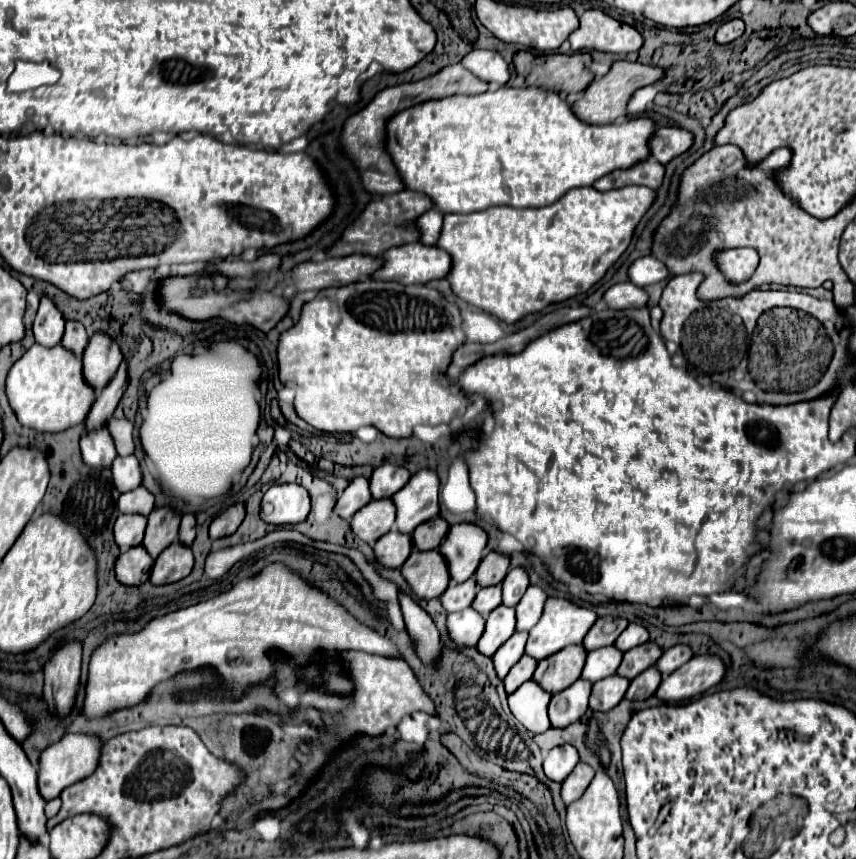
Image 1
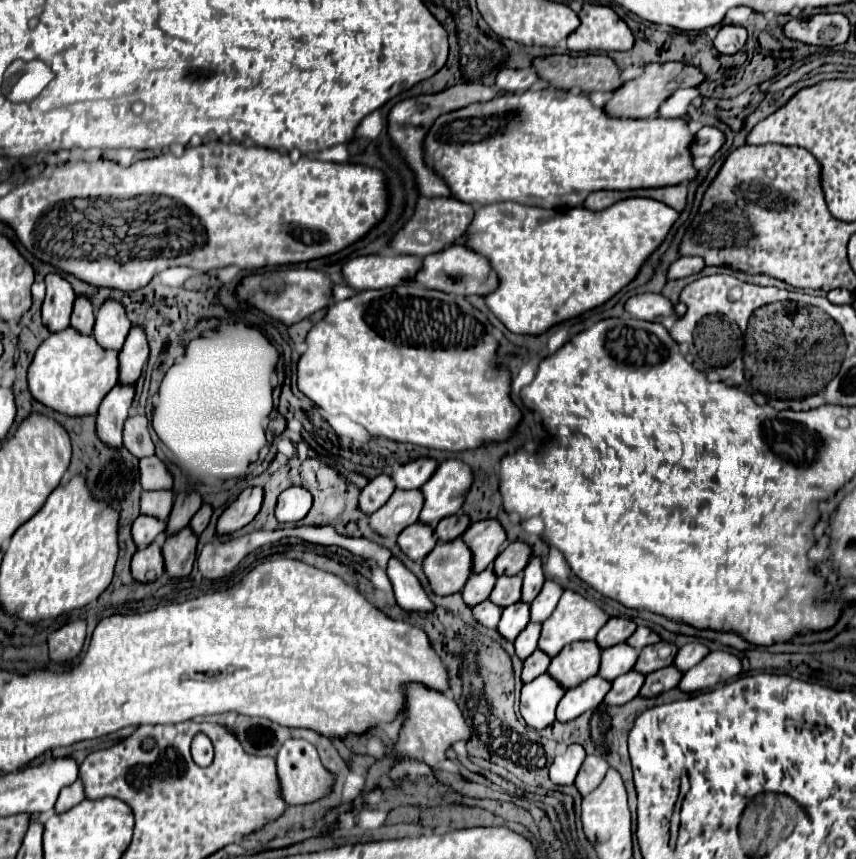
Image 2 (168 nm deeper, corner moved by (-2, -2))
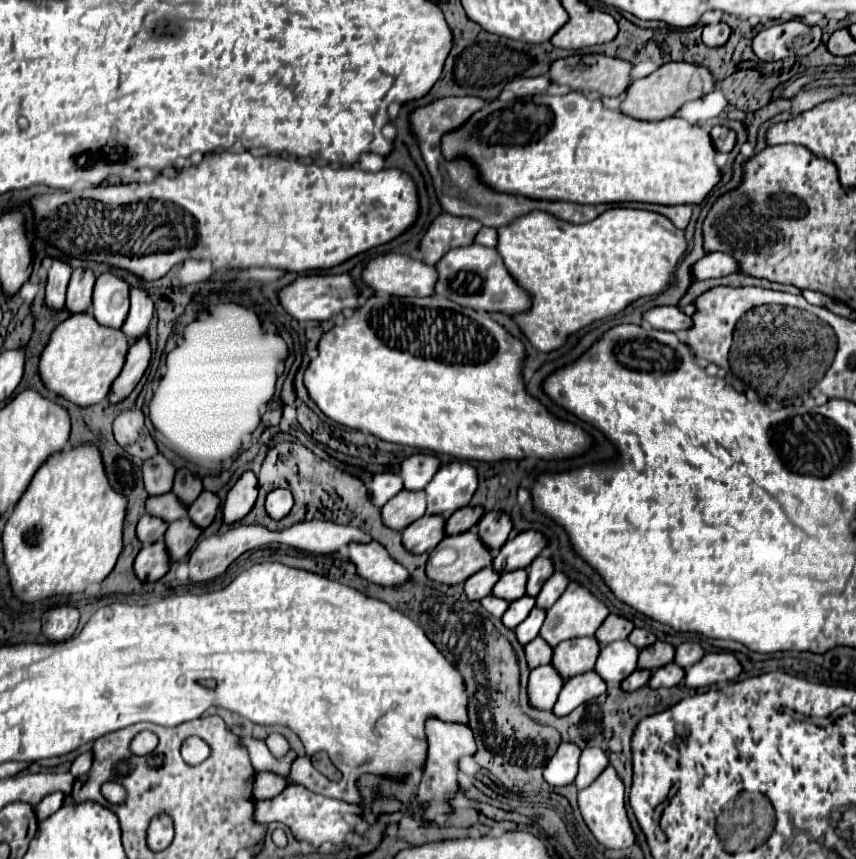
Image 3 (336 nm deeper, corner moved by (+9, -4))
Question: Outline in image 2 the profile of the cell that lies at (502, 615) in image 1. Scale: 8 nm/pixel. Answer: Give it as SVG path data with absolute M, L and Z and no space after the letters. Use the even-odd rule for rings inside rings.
M517 602L517 604L511 604L509 608L503 610L503 616L501 616L501 622L499 622L499 632L505 638L515 640L527 624L529 624L529 604Z

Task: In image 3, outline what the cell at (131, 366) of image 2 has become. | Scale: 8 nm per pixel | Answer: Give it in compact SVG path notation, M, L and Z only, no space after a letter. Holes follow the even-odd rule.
M134 288L130 292L130 312L128 312L128 318L122 324L122 328L120 328L130 344L134 344L138 338L142 338L146 334L152 314L154 314L154 304L148 298L148 294L144 290Z

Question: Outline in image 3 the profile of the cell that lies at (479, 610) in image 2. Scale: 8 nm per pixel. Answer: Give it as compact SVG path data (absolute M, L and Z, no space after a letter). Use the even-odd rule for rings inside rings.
M486 596L480 600L482 608L486 608L488 614L492 614L494 618L500 618L504 614L504 610L508 608L508 602L502 600L502 598L496 598L496 596Z

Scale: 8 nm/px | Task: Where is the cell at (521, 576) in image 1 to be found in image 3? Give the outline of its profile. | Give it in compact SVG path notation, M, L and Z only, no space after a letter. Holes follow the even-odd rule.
M540 554L532 560L532 564L528 566L528 582L526 582L526 594L528 596L536 596L542 588L542 584L546 582L546 578L552 576L552 560L546 554Z

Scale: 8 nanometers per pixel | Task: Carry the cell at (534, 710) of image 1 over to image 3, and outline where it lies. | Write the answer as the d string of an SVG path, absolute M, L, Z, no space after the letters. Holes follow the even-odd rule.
M550 664L534 668L528 678L530 706L536 710L550 710L556 704L562 684L564 684L564 680L558 676L558 672L554 672L554 668Z

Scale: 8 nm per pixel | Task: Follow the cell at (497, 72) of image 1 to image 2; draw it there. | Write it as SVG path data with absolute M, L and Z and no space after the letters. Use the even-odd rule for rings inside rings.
M533 68L501 70L501 74L497 74L497 88L501 88L503 92L525 92L537 80L541 80L541 78L537 76L537 72Z

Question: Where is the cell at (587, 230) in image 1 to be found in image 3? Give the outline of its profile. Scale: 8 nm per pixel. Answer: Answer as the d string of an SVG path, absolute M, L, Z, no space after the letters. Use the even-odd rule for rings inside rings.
M610 208L586 224L572 224L544 210L532 210L514 218L510 224L496 228L496 232L496 252L502 256L504 266L516 284L530 294L530 308L512 314L510 318L518 324L526 340L542 352L560 348L570 332L576 332L588 322L618 314L632 300L666 290L672 282L678 260L686 252L686 240L680 228L662 214L636 208Z

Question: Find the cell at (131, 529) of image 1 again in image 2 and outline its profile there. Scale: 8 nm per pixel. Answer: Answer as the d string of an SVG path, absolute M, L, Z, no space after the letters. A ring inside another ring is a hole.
M139 516L133 524L133 540L139 548L149 546L159 534L163 534L167 528L167 522L157 520L153 516Z

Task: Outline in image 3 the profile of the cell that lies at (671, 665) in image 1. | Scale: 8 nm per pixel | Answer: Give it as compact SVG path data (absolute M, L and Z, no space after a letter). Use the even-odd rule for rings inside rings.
M684 642L676 648L676 656L674 656L674 662L680 666L680 668L688 668L692 664L696 664L700 658L704 656L704 650L700 644L694 644L694 642Z

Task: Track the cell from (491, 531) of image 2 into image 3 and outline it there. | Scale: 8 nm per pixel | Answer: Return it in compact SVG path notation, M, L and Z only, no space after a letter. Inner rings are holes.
M488 512L478 522L478 538L482 540L482 544L486 544L486 548L490 548L490 552L496 552L506 542L510 530L510 516L502 512Z

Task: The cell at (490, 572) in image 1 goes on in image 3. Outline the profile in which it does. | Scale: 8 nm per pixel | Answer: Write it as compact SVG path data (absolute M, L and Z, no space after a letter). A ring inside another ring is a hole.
M534 530L520 532L496 552L496 556L492 560L492 568L498 574L526 568L530 564L530 560L534 560L542 552L544 546L546 546L546 540L540 532L534 532Z

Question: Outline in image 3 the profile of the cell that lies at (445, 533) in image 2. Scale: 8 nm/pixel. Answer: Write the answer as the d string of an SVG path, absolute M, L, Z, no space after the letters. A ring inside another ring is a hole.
M466 506L466 508L460 508L458 512L454 512L448 520L446 520L446 536L454 536L454 534L460 534L460 532L466 532L470 530L480 518L482 518L484 510L478 506L478 508L472 508L472 506Z

